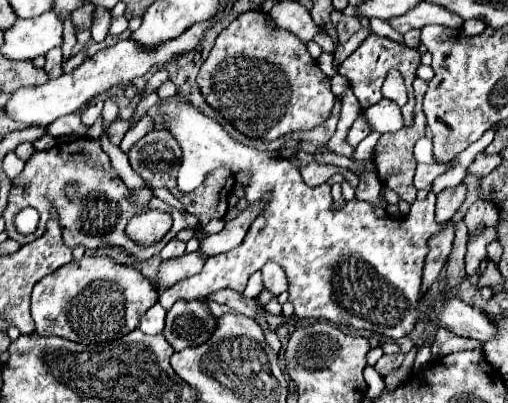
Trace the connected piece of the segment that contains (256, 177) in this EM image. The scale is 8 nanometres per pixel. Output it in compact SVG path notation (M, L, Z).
M170 96L164 98L160 104L160 116L164 130L168 130L180 144L182 150L182 164L176 178L176 188L184 194L196 190L204 178L224 166L232 172L250 172L250 186L248 186L248 202L258 202L264 194L270 196L266 208L260 212L260 216L252 222L246 238L240 246L230 250L228 254L218 254L216 258L210 258L204 266L204 270L196 276L184 278L178 284L166 288L160 292L158 302L168 310L178 300L204 300L210 292L222 290L222 288L234 288L242 292L246 288L248 278L264 266L266 260L274 260L282 266L282 270L288 276L288 292L290 302L294 304L294 312L298 318L324 318L340 328L354 328L354 330L368 330L382 336L388 336L392 340L398 340L402 336L408 336L416 324L418 318L418 302L420 296L420 284L422 284L422 266L426 258L426 240L444 228L444 224L434 222L434 202L436 195L428 190L424 200L415 200L411 205L410 216L390 218L384 210L384 206L372 208L368 202L362 200L350 200L344 202L338 210L332 208L334 200L330 194L330 184L322 186L308 186L304 184L300 172L296 166L292 166L290 160L274 160L278 152L260 152L256 148L250 148L236 138L232 138L222 124L218 124L214 118L206 116L202 110L196 110L188 100Z

